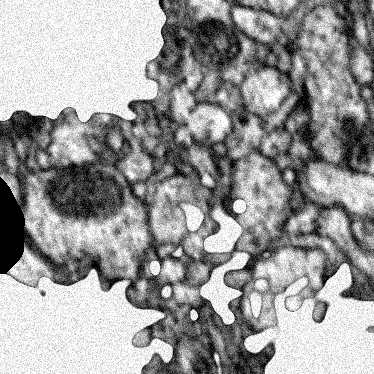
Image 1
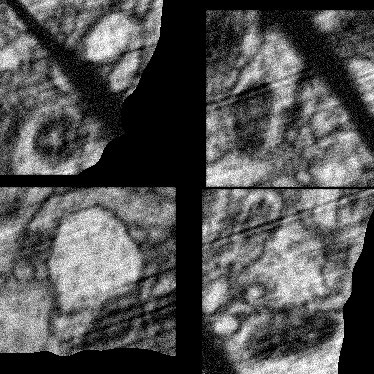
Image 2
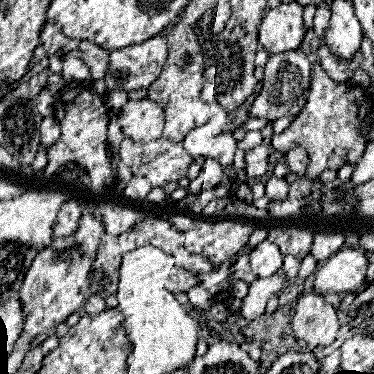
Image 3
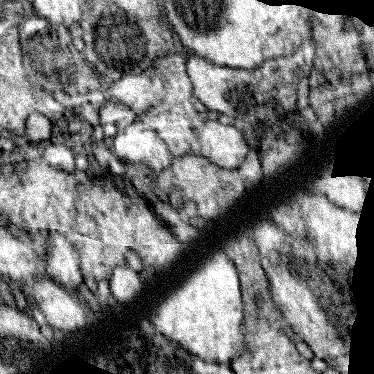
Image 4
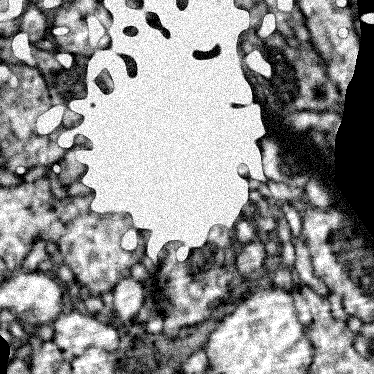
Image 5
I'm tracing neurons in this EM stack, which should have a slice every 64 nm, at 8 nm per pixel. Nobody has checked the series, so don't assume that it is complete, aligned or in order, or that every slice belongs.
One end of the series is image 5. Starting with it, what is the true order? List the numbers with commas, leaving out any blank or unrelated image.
5, 4, 3, 2, 1

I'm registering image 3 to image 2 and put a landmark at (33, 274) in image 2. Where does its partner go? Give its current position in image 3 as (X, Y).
(105, 310)

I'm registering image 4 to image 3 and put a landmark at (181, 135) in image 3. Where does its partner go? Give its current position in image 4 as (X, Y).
(171, 150)

